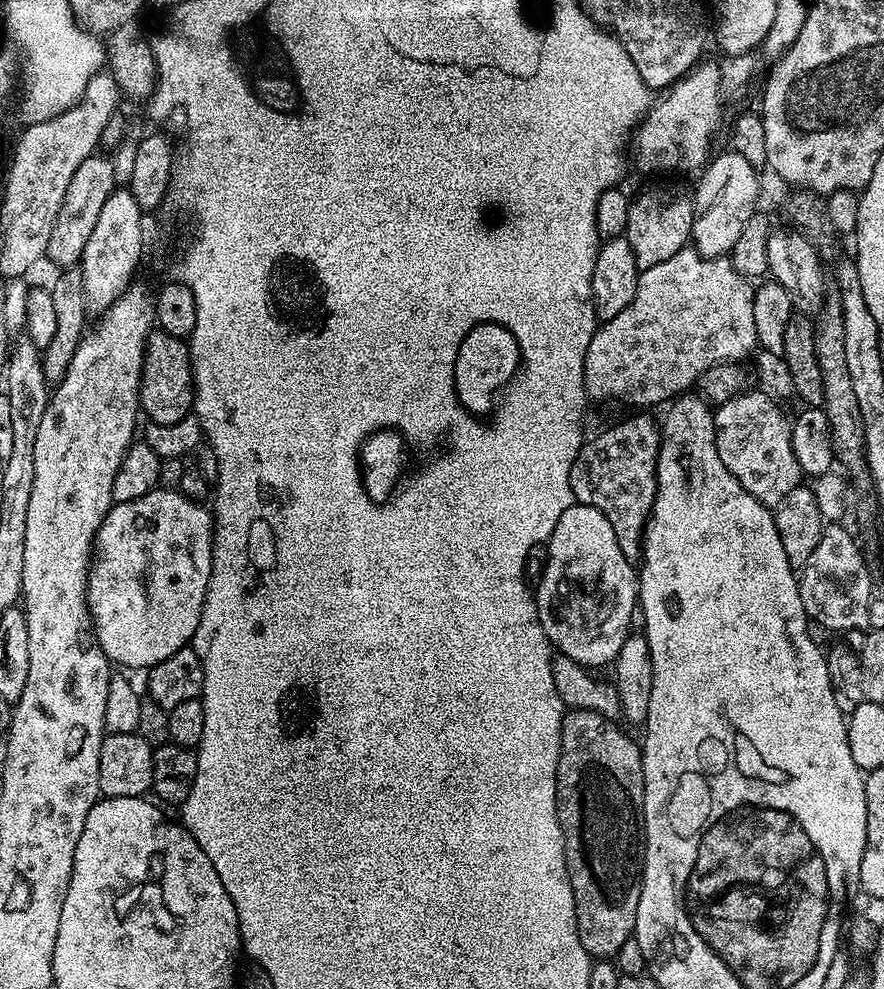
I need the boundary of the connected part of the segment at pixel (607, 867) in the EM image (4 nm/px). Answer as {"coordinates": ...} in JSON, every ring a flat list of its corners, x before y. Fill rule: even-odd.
{"coordinates":[[586,708,569,711,562,722,560,761,556,771,556,813,564,827,564,857,574,890,578,938,593,958,612,958,622,942,633,939,638,918,638,898,644,881,644,758,642,748,607,716]]}

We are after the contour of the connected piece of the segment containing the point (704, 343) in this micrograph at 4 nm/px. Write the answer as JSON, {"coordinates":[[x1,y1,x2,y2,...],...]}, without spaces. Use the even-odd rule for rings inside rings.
{"coordinates":[[687,246,678,250,672,258,666,261,658,261,649,263,647,267,641,271,638,278,638,290,634,294,634,298,630,302,630,306,626,306,626,310,622,310,622,314,618,314,614,318,603,321,597,327,596,332,590,338,590,350,586,350,586,366,584,367,584,390,589,397,592,396,596,400,621,400,624,404,660,404,671,401,673,398,687,393,688,388,697,383,700,375,710,366,715,364,723,364,725,362,744,362,752,351,757,351,756,331,754,330,754,294,756,288,753,281,747,276,738,274,738,270,734,270,731,259,727,255,718,257,708,257,697,252,695,247]]}

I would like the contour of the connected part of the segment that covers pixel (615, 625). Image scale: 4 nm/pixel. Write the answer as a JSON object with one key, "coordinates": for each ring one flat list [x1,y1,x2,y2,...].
{"coordinates":[[573,502,562,518,558,518,558,526,554,526,546,547,548,564,539,584,535,585,534,595,549,644,559,655,574,658,574,662,589,670,596,670,599,664,611,665,622,650,622,642,629,638,632,615,635,617,638,612,638,572,633,561,622,554,622,546,614,538,614,526,610,526,602,510]]}

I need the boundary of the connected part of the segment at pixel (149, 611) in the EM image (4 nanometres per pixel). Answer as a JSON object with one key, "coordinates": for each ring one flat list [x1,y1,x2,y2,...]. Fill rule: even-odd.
{"coordinates":[[157,486,152,491,142,494,142,498,134,498,130,502,113,503,112,509,106,514,102,526,98,530,94,541,94,555,92,567,88,570,88,609,92,615,92,626,96,633,96,640,102,651,108,655,109,661,129,664,132,668,147,670,158,662,170,658,180,648,191,645,192,635,198,630,198,622,202,618,202,606,206,598,206,590,212,573,212,529,214,516,211,511,204,509,203,503,197,502,174,489]]}

